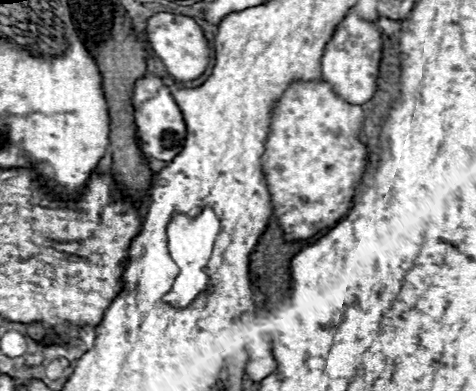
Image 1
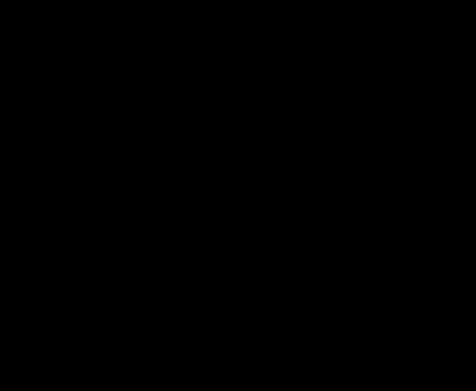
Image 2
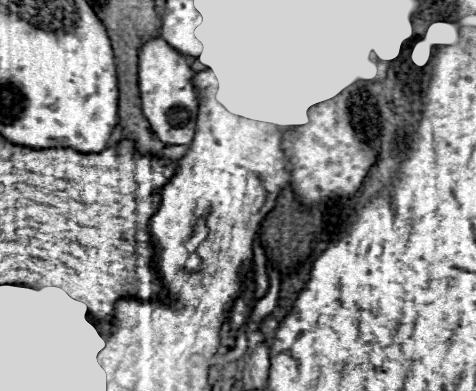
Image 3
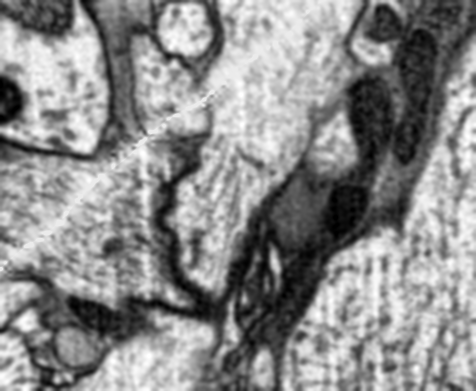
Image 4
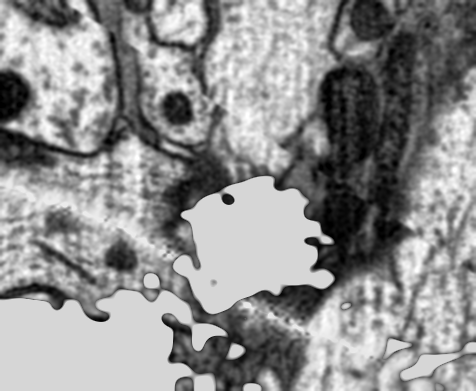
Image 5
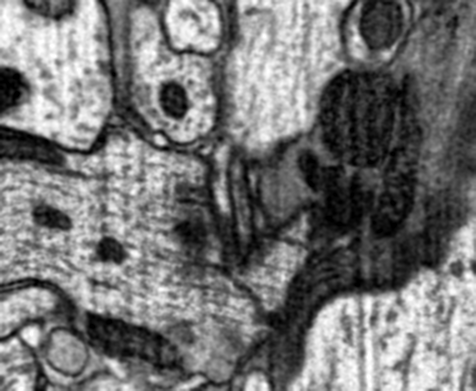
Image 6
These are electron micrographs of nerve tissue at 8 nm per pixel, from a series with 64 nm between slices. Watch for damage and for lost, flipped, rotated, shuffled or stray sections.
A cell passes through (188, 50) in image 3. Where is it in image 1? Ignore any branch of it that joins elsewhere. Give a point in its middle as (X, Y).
(179, 41)

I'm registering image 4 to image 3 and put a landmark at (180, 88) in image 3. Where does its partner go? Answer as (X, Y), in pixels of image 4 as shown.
(175, 95)

